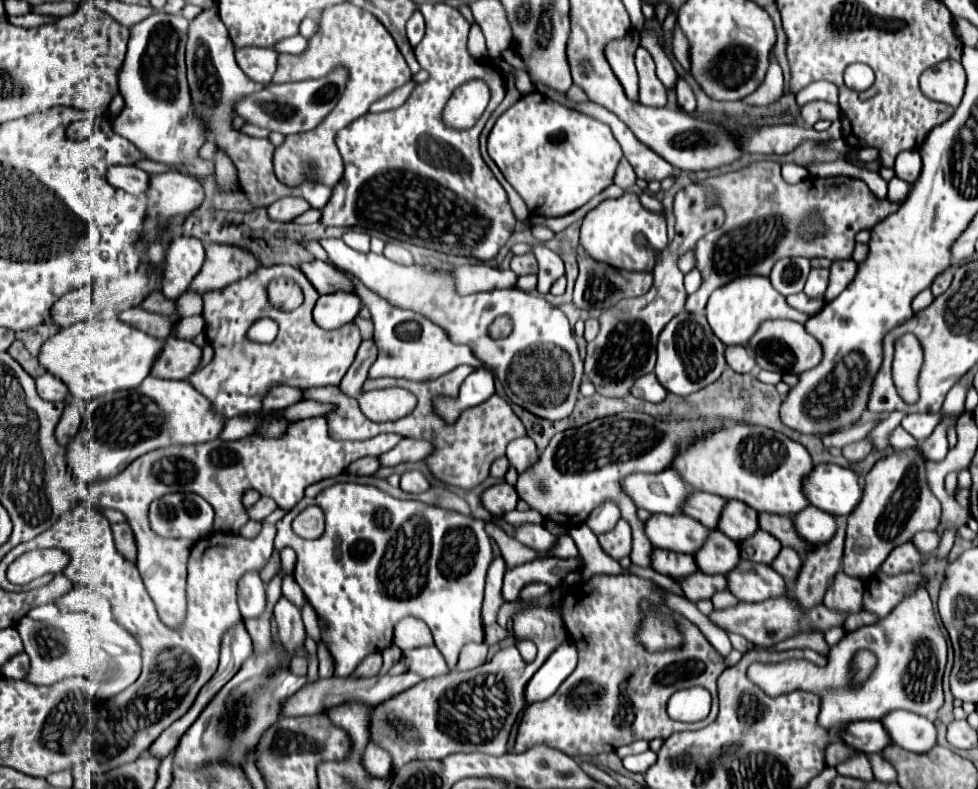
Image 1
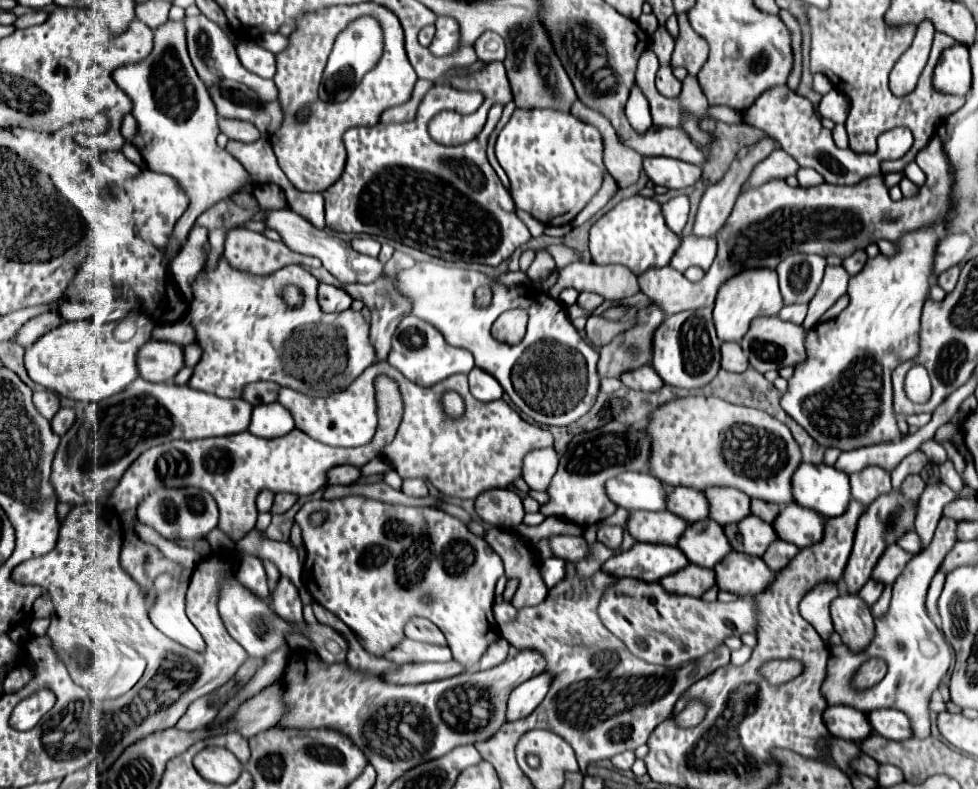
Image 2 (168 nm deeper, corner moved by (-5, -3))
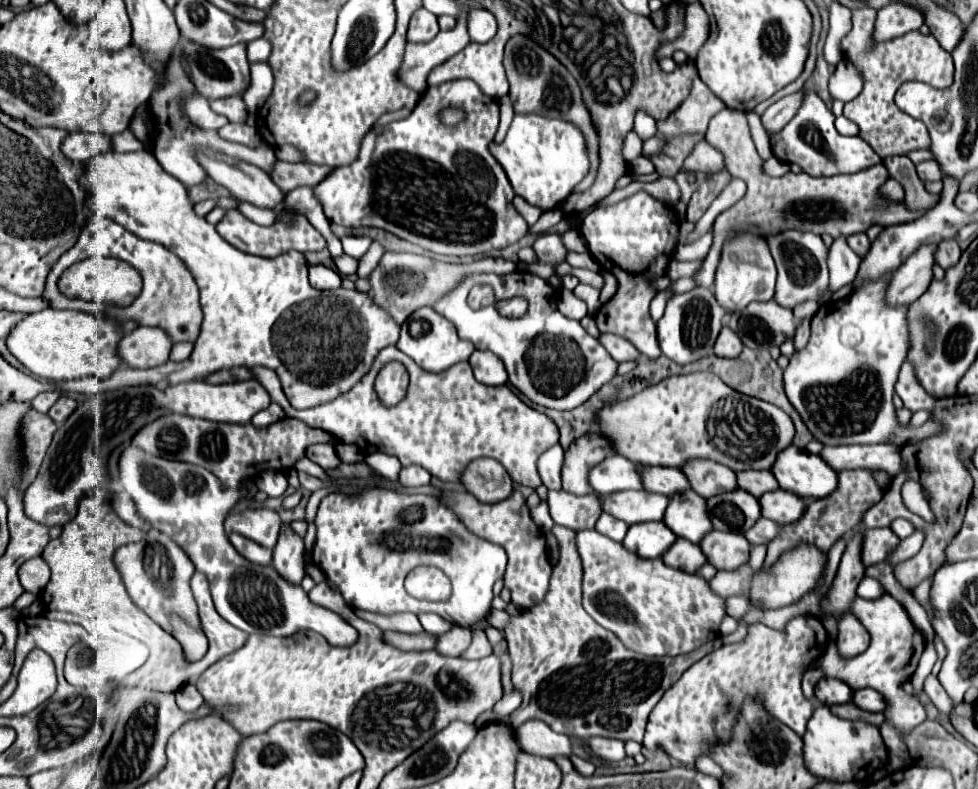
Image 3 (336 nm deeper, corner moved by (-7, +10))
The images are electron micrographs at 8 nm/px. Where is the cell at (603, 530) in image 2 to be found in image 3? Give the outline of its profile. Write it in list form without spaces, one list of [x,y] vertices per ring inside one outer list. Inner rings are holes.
[[[602,512],[602,516],[596,522],[596,530],[602,532],[604,536],[616,540],[616,542],[622,542],[626,532],[628,532],[628,524],[622,522],[622,520],[616,520],[614,516],[610,516],[606,512]]]

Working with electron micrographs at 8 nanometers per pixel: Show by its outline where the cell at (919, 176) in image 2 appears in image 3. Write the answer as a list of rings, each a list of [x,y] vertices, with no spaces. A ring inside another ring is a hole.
[[[936,160],[920,162],[920,164],[916,164],[916,170],[918,170],[920,180],[924,180],[924,182],[942,180],[942,172],[940,172],[940,168],[938,168],[938,162],[936,162]]]

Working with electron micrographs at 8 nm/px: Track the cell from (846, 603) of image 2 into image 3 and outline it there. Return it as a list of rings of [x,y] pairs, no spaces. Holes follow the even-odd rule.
[[[844,614],[838,620],[838,652],[842,652],[842,656],[856,656],[862,654],[868,644],[870,644],[870,636],[866,632],[866,628],[856,620],[854,614]]]

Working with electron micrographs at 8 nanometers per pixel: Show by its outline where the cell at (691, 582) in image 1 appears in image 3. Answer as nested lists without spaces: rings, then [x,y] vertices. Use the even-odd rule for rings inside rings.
[[[678,538],[674,542],[674,546],[670,546],[666,550],[666,554],[662,556],[662,562],[676,568],[676,570],[694,574],[706,562],[706,556],[702,554],[698,544],[690,544],[688,540]]]

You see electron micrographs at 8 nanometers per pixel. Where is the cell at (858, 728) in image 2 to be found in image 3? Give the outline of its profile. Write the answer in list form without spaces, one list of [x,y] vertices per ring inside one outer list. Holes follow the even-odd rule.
[[[822,678],[816,688],[814,688],[816,698],[830,706],[830,704],[844,704],[852,700],[852,690],[848,684],[842,684],[842,680],[830,680],[830,678]]]

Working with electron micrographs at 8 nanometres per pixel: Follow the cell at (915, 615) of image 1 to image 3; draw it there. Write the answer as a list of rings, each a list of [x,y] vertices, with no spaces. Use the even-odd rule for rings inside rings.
[[[884,594],[876,600],[862,600],[860,596],[856,596],[852,602],[852,612],[854,612],[854,616],[858,616],[858,620],[862,620],[862,624],[866,624],[866,630],[870,632],[868,650],[846,660],[838,654],[836,643],[831,642],[827,645],[824,654],[820,656],[818,664],[824,670],[824,676],[838,678],[838,680],[846,682],[852,690],[872,688],[884,696],[886,722],[880,726],[880,732],[884,736],[884,742],[886,742],[890,754],[896,754],[898,758],[906,760],[906,766],[910,766],[910,752],[906,752],[906,744],[904,744],[902,736],[906,736],[906,732],[910,732],[912,728],[922,724],[926,720],[926,712],[924,712],[922,704],[918,702],[918,698],[914,698],[902,690],[902,684],[906,680],[910,680],[910,676],[914,674],[914,672],[902,672],[902,670],[910,662],[912,662],[910,664],[912,668],[916,666],[916,662],[920,660],[920,654],[924,650],[924,638],[914,628],[906,608],[898,600],[894,600],[890,594]]]

